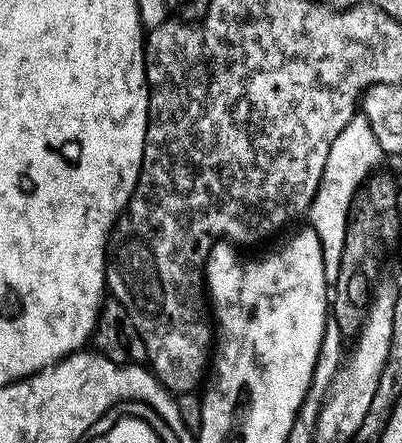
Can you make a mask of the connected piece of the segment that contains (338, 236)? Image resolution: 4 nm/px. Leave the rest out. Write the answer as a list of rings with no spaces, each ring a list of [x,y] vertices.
[[[361,112],[356,113],[355,117],[349,120],[349,124],[345,124],[345,128],[341,128],[341,136],[337,136],[337,140],[333,140],[333,148],[329,152],[329,160],[325,160],[325,172],[321,176],[321,184],[319,190],[315,193],[315,198],[311,201],[309,207],[309,215],[311,214],[310,225],[317,232],[317,236],[323,245],[323,259],[325,260],[325,276],[329,280],[333,280],[338,274],[339,261],[341,260],[341,252],[343,246],[343,236],[345,223],[349,218],[349,207],[352,205],[352,195],[356,193],[367,182],[369,175],[380,165],[379,161],[384,161],[385,155],[381,144],[377,144],[377,136],[373,136],[373,128],[369,124],[369,120]]]

